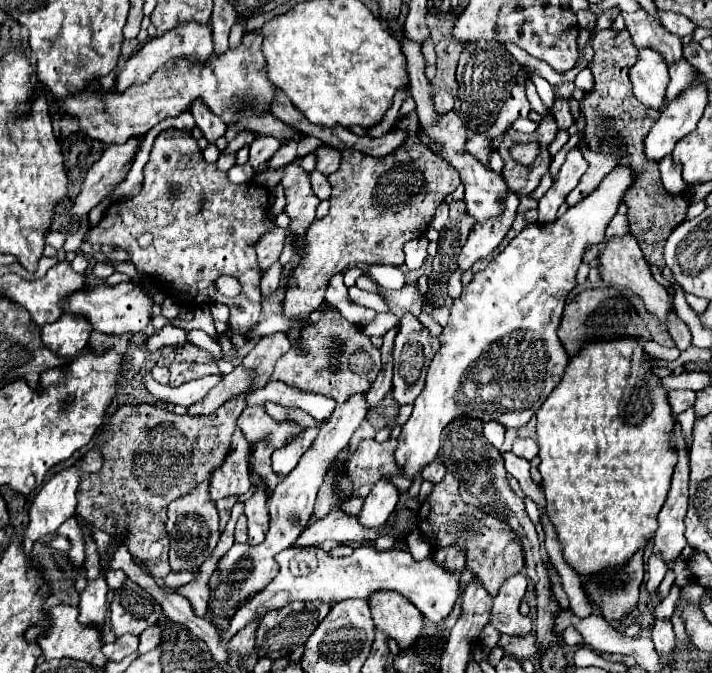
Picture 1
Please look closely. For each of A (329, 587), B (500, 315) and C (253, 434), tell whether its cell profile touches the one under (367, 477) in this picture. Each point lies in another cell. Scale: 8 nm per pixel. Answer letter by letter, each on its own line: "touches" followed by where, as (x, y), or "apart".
A: apart
B: touches (394, 458)
C: apart

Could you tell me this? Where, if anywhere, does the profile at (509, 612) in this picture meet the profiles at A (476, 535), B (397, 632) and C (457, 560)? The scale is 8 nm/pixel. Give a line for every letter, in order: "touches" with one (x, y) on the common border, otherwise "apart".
A: touches (505, 579)
B: apart
C: apart

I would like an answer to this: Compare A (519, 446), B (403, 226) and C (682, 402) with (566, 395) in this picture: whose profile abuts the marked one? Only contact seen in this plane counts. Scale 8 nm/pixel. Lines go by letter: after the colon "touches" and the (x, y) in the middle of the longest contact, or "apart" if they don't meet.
A: touches (537, 445)
B: apart
C: touches (669, 405)

